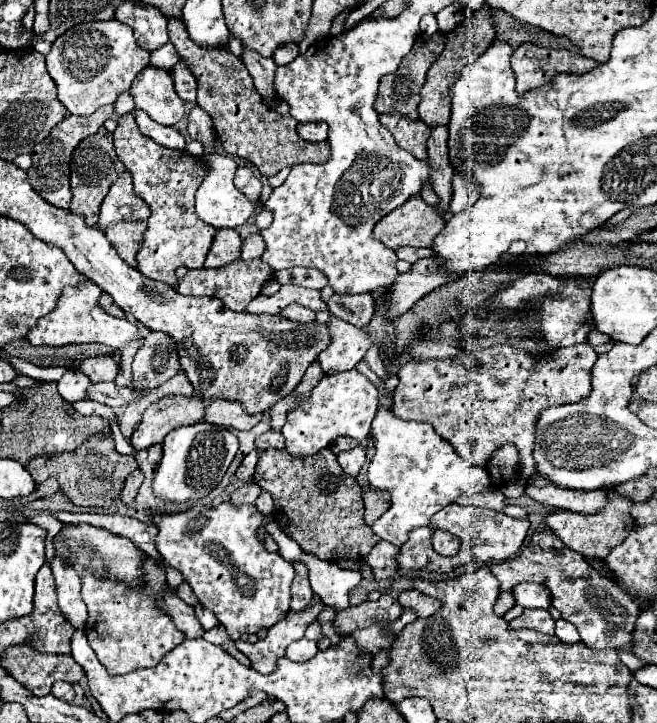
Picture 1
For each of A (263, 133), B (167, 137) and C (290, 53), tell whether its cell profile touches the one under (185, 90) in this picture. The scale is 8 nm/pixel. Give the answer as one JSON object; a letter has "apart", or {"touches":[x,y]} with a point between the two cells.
{"A":{"touches":[193,76]},"B":"apart","C":"apart"}

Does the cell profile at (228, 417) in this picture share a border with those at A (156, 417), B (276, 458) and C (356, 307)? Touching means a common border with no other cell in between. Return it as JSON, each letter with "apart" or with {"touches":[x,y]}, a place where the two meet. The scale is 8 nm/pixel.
{"A":{"touches":[204,412]},"B":"apart","C":"apart"}

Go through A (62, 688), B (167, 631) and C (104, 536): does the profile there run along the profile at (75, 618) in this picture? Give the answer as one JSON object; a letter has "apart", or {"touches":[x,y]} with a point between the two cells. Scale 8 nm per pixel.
{"A":"apart","B":{"touches":[83,600]},"C":{"touches":[67,563]}}

